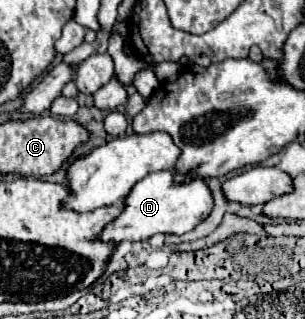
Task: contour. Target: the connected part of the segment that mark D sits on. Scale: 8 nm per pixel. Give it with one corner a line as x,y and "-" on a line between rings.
157,171
149,173
149,177
137,181
129,195
125,197
125,209
117,219
105,225
101,233
101,241
105,243
123,243
123,241
145,241
157,233
173,233
183,235
191,231
199,221
203,221
213,207
211,191
203,179
195,179
189,183
173,185
173,171

